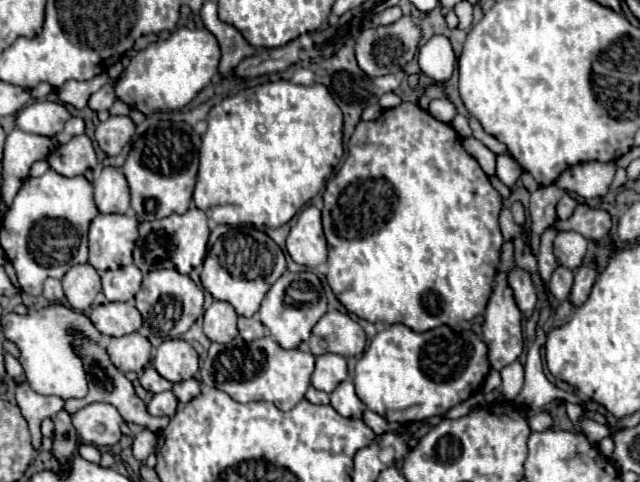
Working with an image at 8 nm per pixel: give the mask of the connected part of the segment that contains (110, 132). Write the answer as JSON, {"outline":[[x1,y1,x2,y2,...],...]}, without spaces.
{"outline":[[110,115,96,127,96,141,106,155,118,155,122,147,132,139,136,125,130,117]]}

